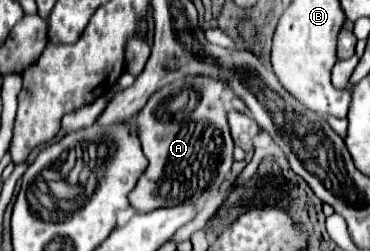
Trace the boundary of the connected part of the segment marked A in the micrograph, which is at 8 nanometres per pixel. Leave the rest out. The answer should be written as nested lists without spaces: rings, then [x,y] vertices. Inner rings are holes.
[[[187,76],[155,92],[139,112],[137,128],[149,166],[129,194],[129,202],[137,212],[183,204],[191,200],[191,196],[201,196],[217,178],[219,184],[225,180],[227,170],[223,168],[223,148],[231,136],[225,108],[221,104],[223,90],[225,82]]]

